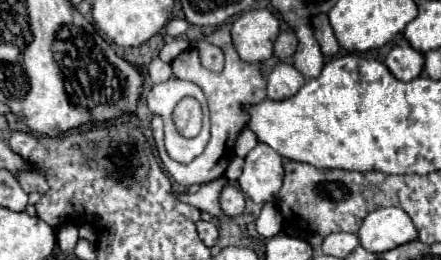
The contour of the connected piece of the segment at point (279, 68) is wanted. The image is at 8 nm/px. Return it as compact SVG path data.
M278 63L268 77L268 99L282 101L286 97L292 97L304 83L306 79L292 63Z

